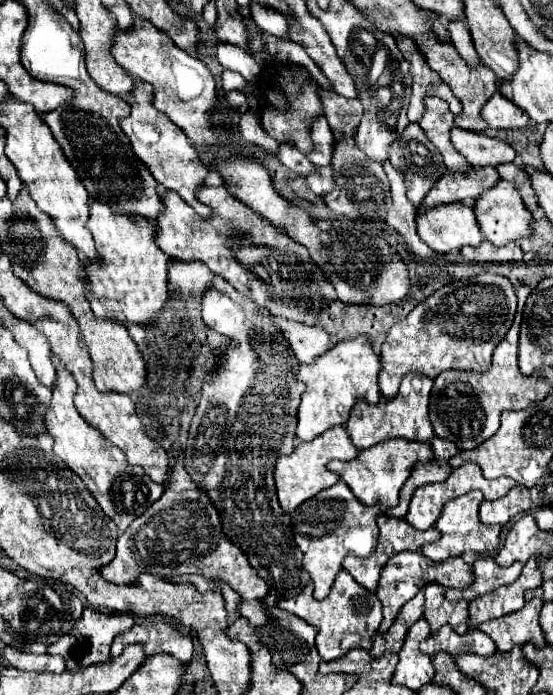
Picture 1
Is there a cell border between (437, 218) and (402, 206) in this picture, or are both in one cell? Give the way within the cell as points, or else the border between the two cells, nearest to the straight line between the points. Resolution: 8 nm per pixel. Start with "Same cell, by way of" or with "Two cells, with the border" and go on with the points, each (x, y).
Two cells, with the border (419, 214), (416, 216), (416, 230), (419, 234), (419, 237), (432, 249), (432, 252), (435, 252), (436, 254), (445, 255)

